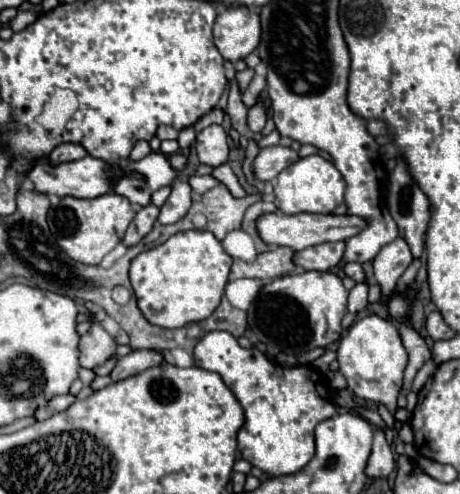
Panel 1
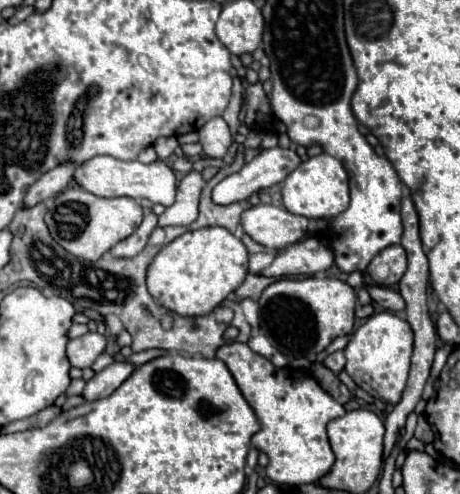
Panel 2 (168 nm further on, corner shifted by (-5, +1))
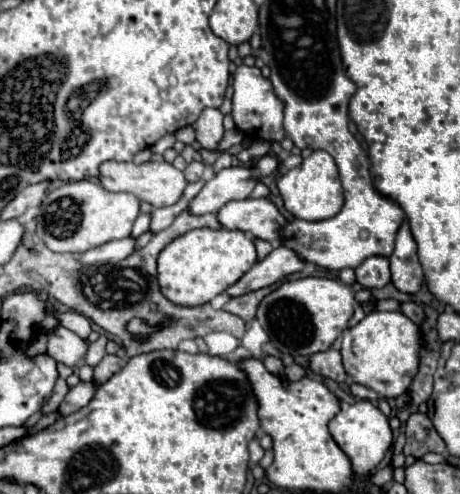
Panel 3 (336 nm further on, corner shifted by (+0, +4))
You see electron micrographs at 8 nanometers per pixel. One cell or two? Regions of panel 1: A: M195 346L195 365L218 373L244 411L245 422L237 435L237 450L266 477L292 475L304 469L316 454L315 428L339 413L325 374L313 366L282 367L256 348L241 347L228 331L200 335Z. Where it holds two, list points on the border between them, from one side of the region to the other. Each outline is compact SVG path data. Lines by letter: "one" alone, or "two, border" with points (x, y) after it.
A: one

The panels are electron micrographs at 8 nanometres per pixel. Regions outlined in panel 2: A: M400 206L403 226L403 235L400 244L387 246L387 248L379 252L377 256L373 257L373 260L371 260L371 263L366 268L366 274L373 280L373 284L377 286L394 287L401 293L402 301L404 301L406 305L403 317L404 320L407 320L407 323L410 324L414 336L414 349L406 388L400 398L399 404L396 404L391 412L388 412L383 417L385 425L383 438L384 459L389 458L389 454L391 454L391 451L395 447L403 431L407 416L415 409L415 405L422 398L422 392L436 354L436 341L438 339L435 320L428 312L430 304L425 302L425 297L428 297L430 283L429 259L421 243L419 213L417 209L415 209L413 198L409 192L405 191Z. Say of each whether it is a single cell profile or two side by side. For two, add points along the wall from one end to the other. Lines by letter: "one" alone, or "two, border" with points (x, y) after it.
A: two, border (400, 242), (400, 245), (406, 252), (407, 264), (396, 285), (397, 287)

